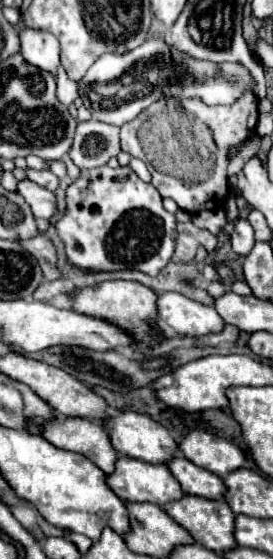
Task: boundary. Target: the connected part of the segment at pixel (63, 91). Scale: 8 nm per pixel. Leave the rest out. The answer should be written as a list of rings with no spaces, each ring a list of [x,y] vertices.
[[[61,67],[59,75],[57,75],[57,97],[67,97],[67,107],[69,107],[77,99],[77,95],[79,95],[77,93],[77,83],[71,81]]]

